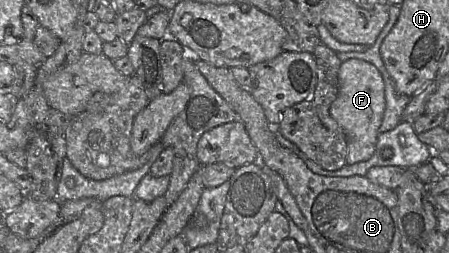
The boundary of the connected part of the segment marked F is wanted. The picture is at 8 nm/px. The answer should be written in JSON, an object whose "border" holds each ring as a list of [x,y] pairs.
{"border":[[[359,59],[341,63],[338,72],[338,94],[330,106],[330,115],[347,139],[346,164],[367,161],[375,153],[379,127],[385,112],[385,85],[378,69]]]}

